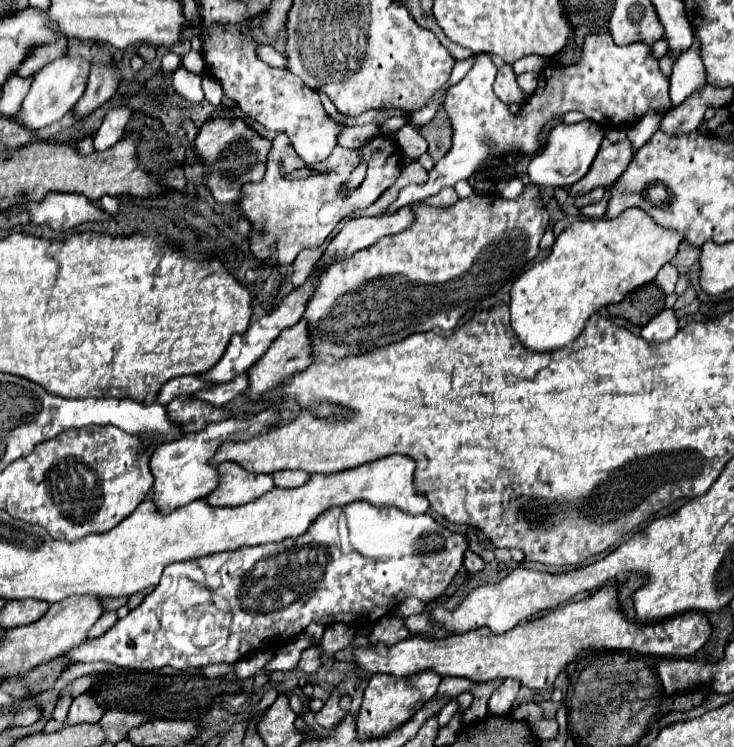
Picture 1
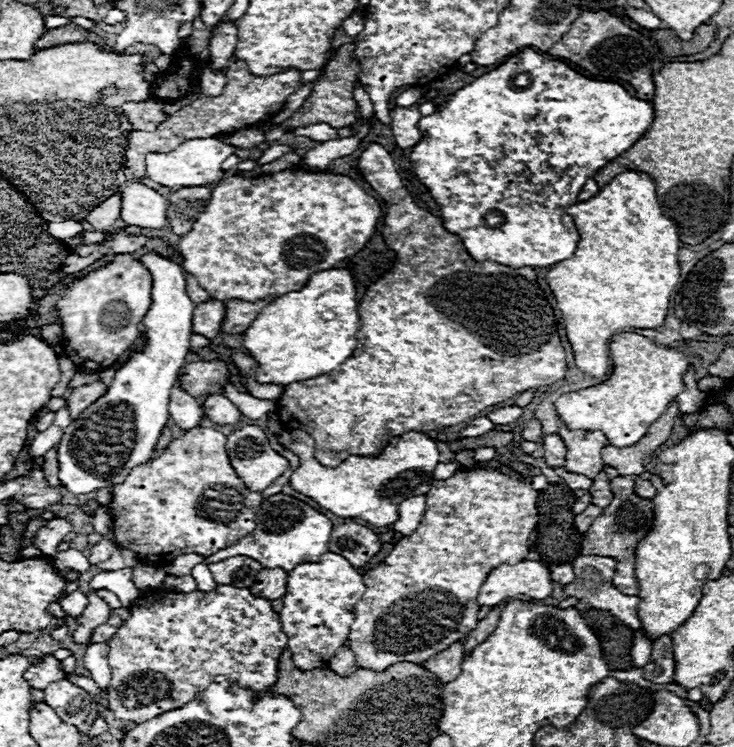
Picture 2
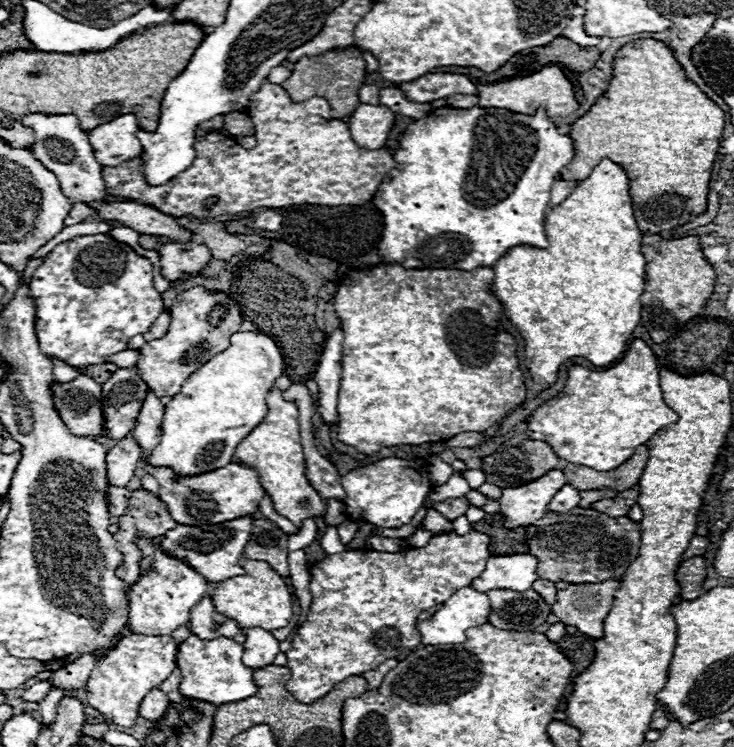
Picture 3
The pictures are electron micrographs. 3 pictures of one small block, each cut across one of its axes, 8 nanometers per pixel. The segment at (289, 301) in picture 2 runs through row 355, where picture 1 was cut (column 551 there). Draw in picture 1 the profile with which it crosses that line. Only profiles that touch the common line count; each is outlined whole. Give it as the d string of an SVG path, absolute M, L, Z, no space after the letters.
M628 208L628 212L622 212L620 218L614 220L600 218L574 222L556 238L550 254L542 262L534 264L514 280L510 288L510 324L514 334L520 344L532 352L554 352L568 346L584 332L592 314L600 312L604 306L622 302L628 292L652 282L658 270L678 252L680 242L678 232L660 228L646 212L640 212L640 208Z

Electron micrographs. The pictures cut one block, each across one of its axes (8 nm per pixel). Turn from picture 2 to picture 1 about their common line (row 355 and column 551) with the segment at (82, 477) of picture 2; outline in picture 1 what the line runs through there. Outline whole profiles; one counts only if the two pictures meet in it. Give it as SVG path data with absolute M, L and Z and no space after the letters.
M582 120L578 124L558 124L550 132L540 156L534 156L528 166L528 176L532 184L552 186L552 188L568 188L576 184L590 170L602 140L604 140L604 130L598 124L592 124L592 120Z

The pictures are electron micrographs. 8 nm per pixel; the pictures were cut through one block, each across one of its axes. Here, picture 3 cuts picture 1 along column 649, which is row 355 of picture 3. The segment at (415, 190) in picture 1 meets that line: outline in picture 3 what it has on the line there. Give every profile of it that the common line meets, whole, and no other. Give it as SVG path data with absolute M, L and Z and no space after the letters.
M108 234L76 236L68 242L58 244L34 270L30 290L36 300L34 322L40 350L48 358L58 358L74 368L102 364L112 354L126 350L130 338L134 334L146 332L164 310L162 296L154 288L152 264L144 256L128 248L128 244L120 244Z

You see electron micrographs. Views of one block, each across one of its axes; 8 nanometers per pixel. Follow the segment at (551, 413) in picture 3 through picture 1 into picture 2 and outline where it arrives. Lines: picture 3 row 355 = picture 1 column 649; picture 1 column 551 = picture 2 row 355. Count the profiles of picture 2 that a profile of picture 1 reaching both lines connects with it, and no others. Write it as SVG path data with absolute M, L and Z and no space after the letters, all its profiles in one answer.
M634 332L616 334L610 342L610 354L614 372L606 382L568 392L554 404L558 416L570 430L600 430L612 446L626 448L640 442L648 426L660 418L668 404L684 390L682 376L688 366L688 356L674 348L658 346Z

